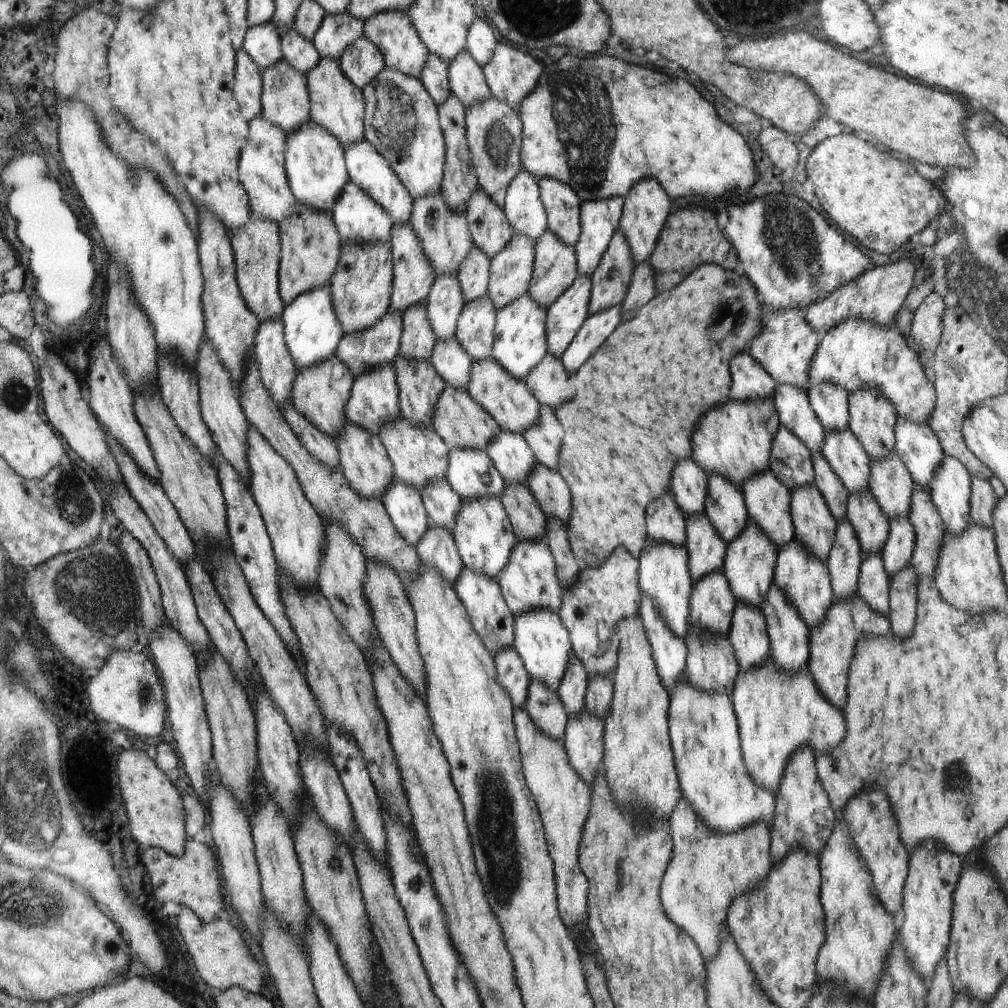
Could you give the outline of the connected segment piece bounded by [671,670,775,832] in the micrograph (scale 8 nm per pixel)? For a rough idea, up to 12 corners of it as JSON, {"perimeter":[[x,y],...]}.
{"perimeter":[[672,691],[684,798],[722,832],[775,798],[744,768],[731,695]]}

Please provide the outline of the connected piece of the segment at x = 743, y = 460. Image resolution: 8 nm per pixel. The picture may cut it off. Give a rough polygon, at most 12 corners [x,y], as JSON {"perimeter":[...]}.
{"perimeter":[[772,394],[728,400],[696,424],[692,454],[740,486],[768,470]]}

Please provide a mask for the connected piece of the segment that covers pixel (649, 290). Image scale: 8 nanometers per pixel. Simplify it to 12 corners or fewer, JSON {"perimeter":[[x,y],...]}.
{"perimeter":[[644,260],[634,278],[622,302],[624,320],[660,292],[655,271]]}

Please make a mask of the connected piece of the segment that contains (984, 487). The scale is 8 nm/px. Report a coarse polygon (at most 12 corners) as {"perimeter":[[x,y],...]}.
{"perimeter":[[971,477],[969,516],[992,527],[997,497],[990,483]]}

